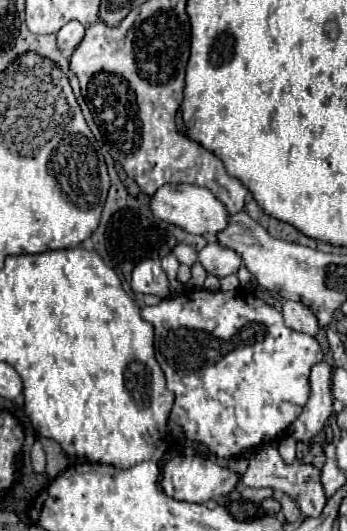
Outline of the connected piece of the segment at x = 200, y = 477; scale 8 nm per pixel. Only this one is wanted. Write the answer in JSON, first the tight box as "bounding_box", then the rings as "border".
{"bounding_box":[162,455,240,503],"border":[[[174,455],[166,461],[164,469],[162,469],[162,489],[168,497],[172,499],[180,499],[180,501],[190,501],[190,503],[206,503],[208,499],[218,499],[222,495],[228,495],[234,485],[238,483],[240,475],[232,473],[230,469],[224,469],[220,465],[216,465],[212,459],[208,457],[200,457],[200,455]]]}

